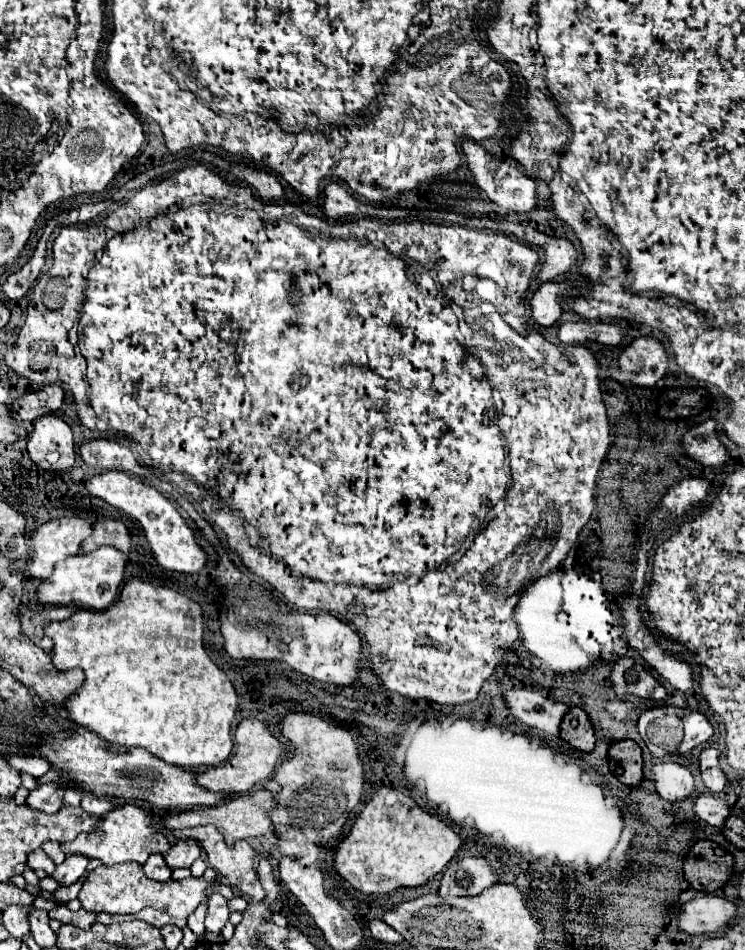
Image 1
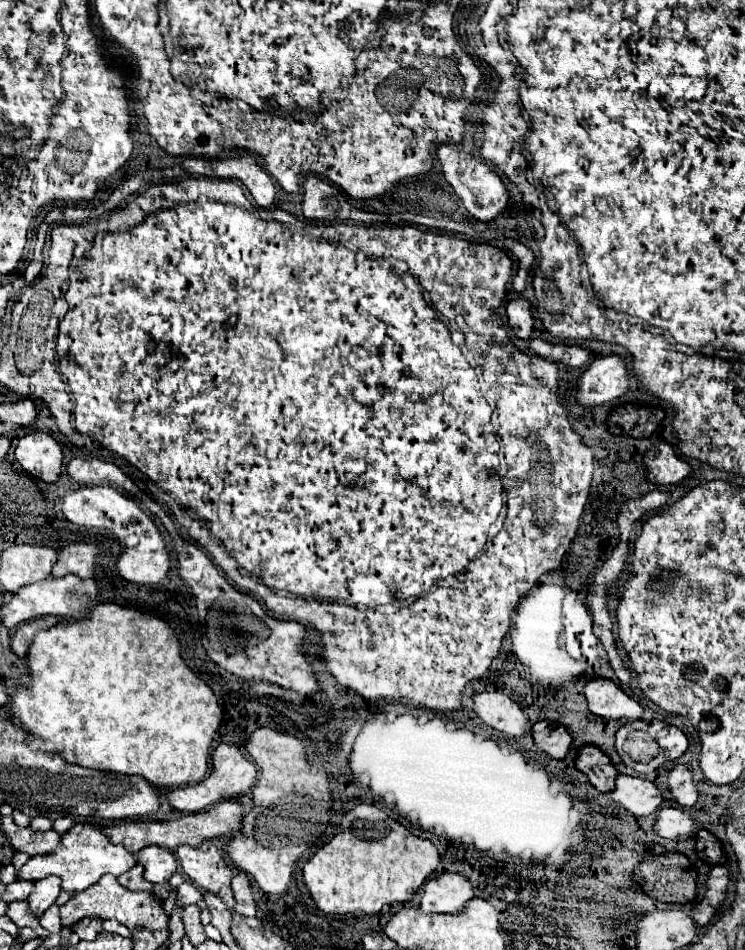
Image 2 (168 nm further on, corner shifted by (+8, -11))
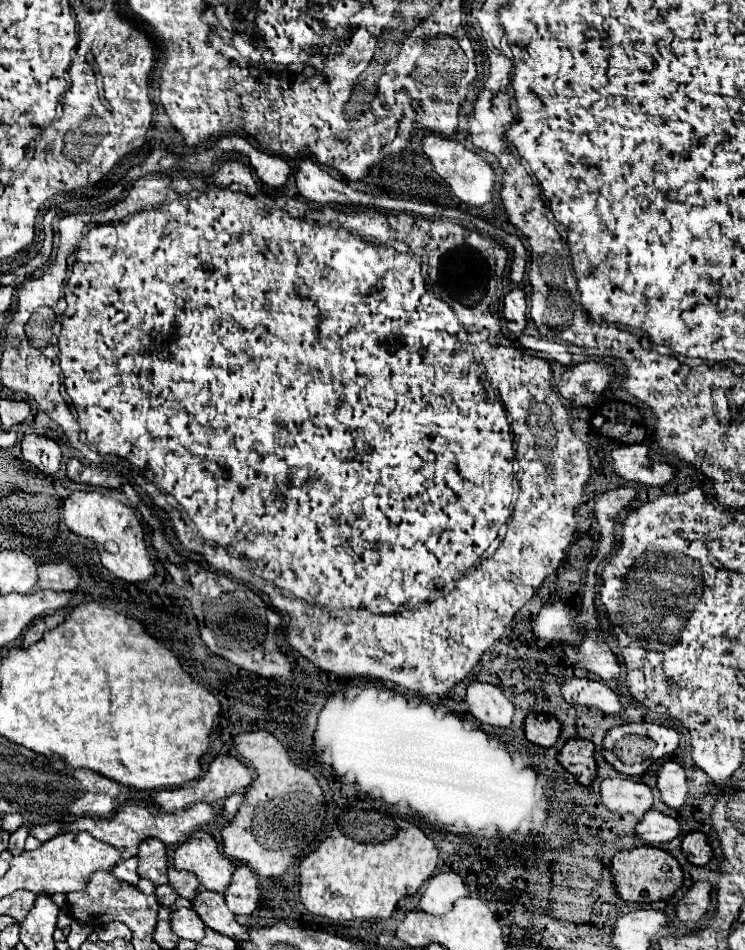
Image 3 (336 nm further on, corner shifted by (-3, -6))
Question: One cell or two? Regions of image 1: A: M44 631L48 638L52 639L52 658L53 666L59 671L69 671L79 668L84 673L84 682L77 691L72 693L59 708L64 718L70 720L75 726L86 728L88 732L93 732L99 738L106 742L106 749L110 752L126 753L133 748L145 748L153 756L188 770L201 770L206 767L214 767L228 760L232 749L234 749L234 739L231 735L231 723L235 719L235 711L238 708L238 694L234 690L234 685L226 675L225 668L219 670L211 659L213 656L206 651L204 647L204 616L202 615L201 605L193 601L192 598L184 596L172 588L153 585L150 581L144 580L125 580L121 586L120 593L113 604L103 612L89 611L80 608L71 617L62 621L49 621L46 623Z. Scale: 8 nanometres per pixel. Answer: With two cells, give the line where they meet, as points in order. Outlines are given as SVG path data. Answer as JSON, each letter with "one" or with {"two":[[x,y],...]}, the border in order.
{"A":"one"}

